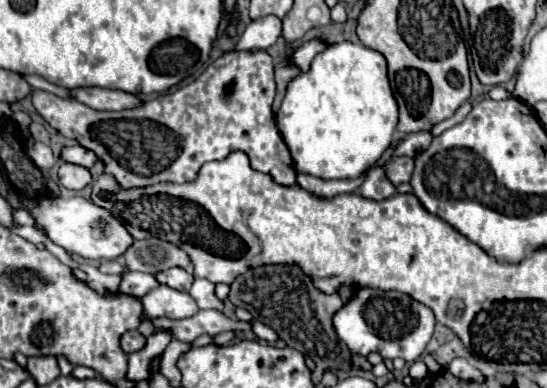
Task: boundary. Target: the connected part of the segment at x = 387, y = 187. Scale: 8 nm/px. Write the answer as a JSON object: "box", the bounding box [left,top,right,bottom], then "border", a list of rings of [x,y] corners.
{"box":[359,168,395,200],"border":[[[373,168],[367,172],[367,178],[361,184],[359,194],[369,200],[385,200],[395,194],[395,186],[385,178],[383,168]]]}

